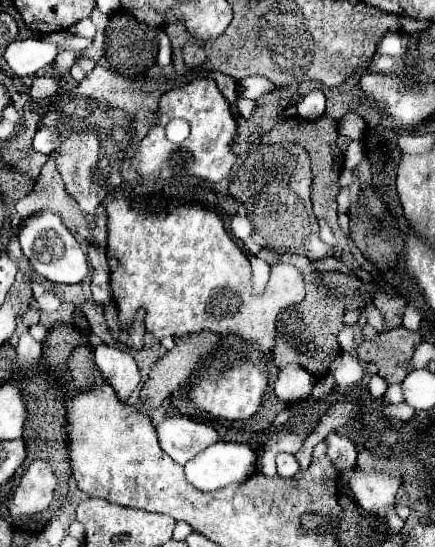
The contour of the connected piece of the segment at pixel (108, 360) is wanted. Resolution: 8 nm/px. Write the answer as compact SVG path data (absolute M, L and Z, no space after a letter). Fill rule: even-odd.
M101 344L95 348L95 364L109 380L109 384L117 390L119 400L127 402L131 392L137 388L141 374L129 352L123 352L115 346Z

